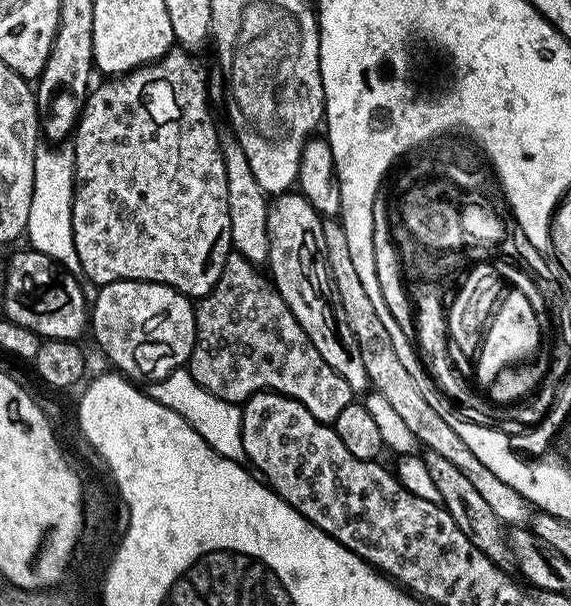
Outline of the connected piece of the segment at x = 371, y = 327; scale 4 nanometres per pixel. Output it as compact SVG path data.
M330 219L323 224L322 230L326 240L325 253L330 264L332 288L340 295L342 317L352 327L356 335L356 343L360 343L360 355L364 359L364 369L368 371L370 389L388 399L389 404L400 415L400 419L408 426L408 431L416 435L419 446L427 445L425 448L429 452L444 455L448 463L464 471L464 476L476 486L476 492L487 501L488 507L492 507L492 515L496 515L496 519L500 519L503 526L526 525L532 517L530 502L525 501L516 491L512 491L508 483L492 475L492 471L488 471L488 467L484 467L484 463L480 463L480 459L472 455L471 449L464 444L464 439L460 439L460 435L456 435L456 431L452 431L452 427L448 427L448 423L444 423L444 419L436 415L436 411L432 411L428 399L424 399L424 394L416 388L416 379L412 379L412 374L404 368L404 363L400 363L396 355L396 346L393 345L387 329L384 328L380 315L376 315L376 307L372 307L363 285L360 284L352 259L348 259L351 257L348 251L348 239L344 239L341 224L337 220Z

